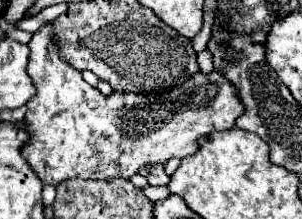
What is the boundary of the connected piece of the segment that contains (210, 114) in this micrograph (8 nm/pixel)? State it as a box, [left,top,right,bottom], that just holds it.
[21,22,243,186]

